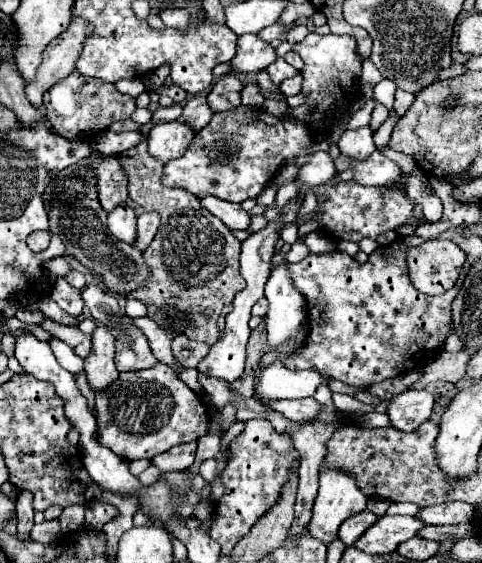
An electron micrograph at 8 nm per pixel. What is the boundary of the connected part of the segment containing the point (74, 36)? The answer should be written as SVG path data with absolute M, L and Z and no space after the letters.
M77 19L77 23L71 23L65 33L61 33L45 47L43 63L39 65L35 79L25 83L25 95L33 107L41 107L43 93L53 83L61 81L65 75L75 71L77 51L81 51L85 35L89 35L89 27L85 27L81 19Z

